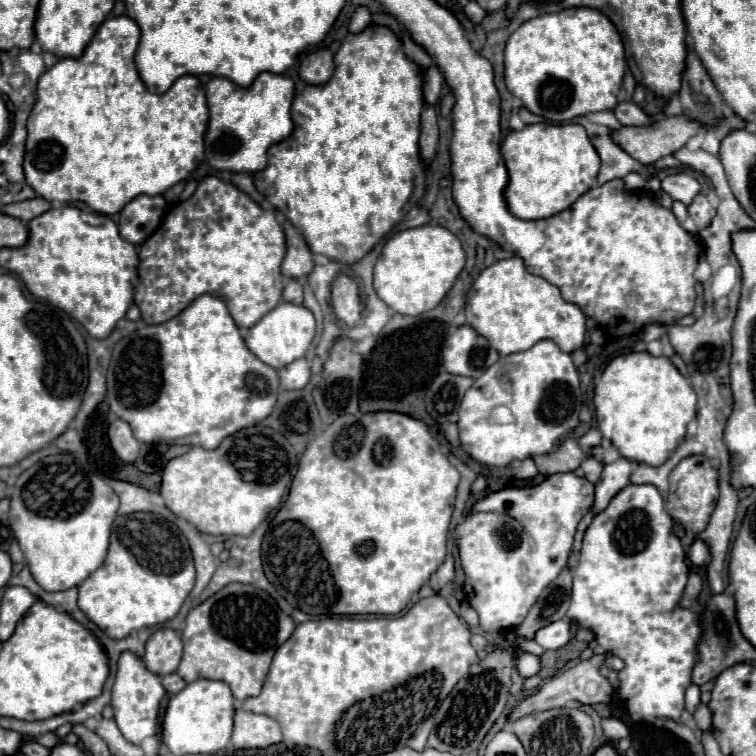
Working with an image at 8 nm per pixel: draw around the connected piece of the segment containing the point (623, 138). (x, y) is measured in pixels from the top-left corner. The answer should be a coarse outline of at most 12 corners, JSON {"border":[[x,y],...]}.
{"border":[[679,114],[613,140],[639,162],[681,150],[703,128]]}

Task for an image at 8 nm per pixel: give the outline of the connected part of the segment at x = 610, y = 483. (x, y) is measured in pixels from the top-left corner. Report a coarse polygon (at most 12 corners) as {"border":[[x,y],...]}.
{"border":[[627,458],[605,464],[595,484],[593,510],[629,484],[633,464]]}

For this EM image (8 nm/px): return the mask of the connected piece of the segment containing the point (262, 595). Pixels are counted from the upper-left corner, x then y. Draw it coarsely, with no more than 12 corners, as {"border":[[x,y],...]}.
{"border":[[227,584],[187,614],[177,674],[261,692],[295,622]]}

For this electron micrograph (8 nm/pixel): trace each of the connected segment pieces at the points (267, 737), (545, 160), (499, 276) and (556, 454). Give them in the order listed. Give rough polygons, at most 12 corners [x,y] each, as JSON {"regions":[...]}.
{"regions":[[[235,708],[231,744],[267,748],[281,740],[265,714]],[[529,124],[501,144],[517,218],[559,214],[595,186],[579,124]],[[519,256],[485,268],[467,324],[501,356],[583,346],[587,318]],[[571,436],[549,456],[533,456],[539,472],[571,472],[579,468],[583,450]]]}

